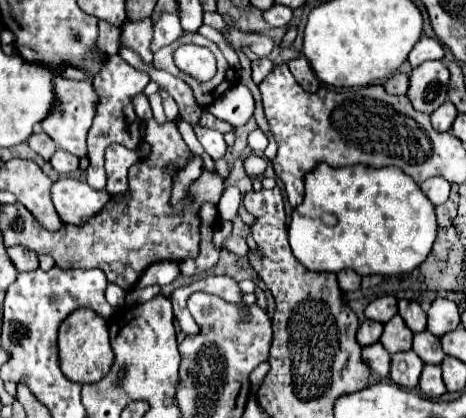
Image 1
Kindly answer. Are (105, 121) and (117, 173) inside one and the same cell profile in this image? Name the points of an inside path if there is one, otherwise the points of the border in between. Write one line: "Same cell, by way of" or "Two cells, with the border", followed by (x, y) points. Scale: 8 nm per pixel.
Two cells, with the border (106, 187), (107, 172), (105, 169), (105, 151), (112, 144), (115, 143), (123, 145), (130, 150), (136, 150)

